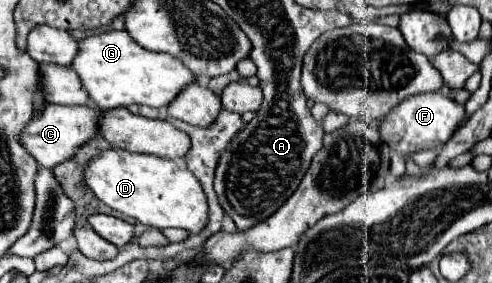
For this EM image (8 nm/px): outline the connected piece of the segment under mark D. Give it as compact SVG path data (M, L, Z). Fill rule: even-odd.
M104 149L84 165L84 183L110 209L134 217L148 227L180 227L198 233L208 221L206 197L198 179L174 159L126 149Z

